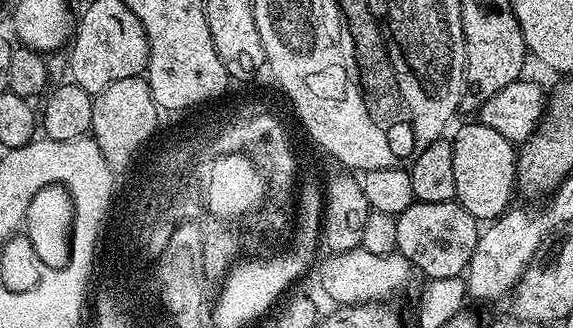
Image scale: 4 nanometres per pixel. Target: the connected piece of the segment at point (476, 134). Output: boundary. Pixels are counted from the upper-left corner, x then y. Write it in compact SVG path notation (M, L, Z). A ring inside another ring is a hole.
M479 122L464 124L456 133L450 136L454 150L454 186L456 187L456 200L471 214L477 222L491 222L496 217L507 212L513 203L512 191L517 191L516 157L517 149L512 141L502 138L498 130L490 130L490 126Z

